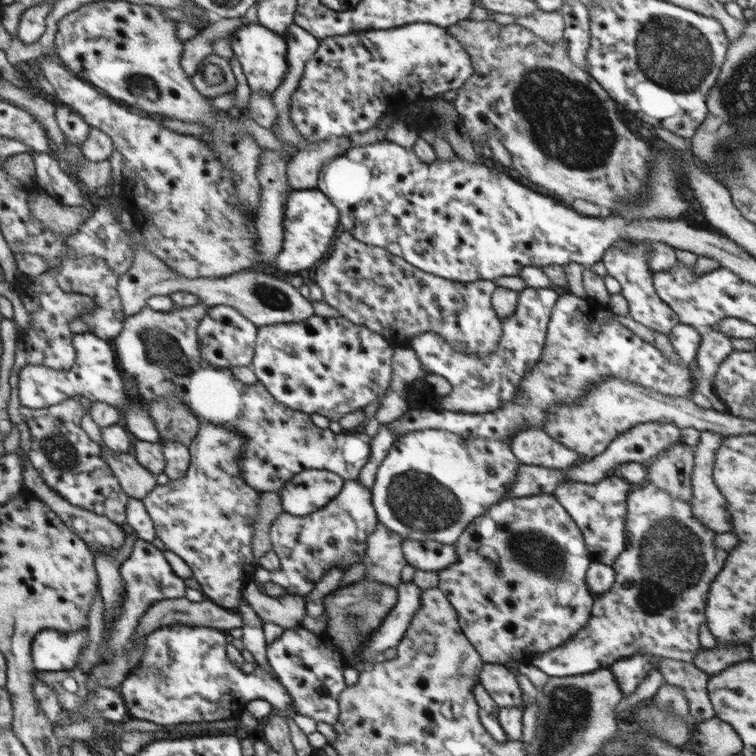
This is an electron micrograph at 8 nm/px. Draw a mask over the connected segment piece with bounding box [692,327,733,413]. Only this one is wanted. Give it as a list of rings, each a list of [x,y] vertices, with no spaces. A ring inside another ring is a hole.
[[[715,327],[700,329],[700,336],[702,341],[695,357],[698,373],[692,376],[692,392],[706,396],[713,410],[727,413],[726,404],[715,391],[715,375],[720,363],[733,352],[730,336]]]

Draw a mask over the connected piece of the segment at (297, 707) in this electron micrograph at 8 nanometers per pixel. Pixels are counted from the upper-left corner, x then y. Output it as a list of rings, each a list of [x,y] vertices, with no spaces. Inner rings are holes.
[[[303,627],[288,628],[278,639],[266,645],[268,664],[279,681],[287,688],[293,700],[293,714],[302,714],[334,726],[339,719],[339,696],[347,687],[344,682],[344,669],[348,666],[345,658],[340,654],[332,639],[327,636],[316,635]]]

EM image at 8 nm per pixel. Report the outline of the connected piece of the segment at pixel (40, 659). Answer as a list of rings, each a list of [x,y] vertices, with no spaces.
[[[86,628],[74,633],[60,633],[53,629],[41,631],[35,636],[31,648],[35,668],[44,672],[74,669],[86,645]]]

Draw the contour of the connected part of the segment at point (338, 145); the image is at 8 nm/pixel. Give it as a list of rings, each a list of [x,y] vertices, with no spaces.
[[[346,136],[320,140],[320,143],[304,144],[287,162],[287,183],[292,191],[314,189],[320,170],[330,159],[344,155],[350,148]]]

